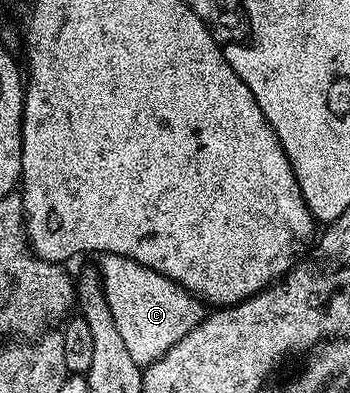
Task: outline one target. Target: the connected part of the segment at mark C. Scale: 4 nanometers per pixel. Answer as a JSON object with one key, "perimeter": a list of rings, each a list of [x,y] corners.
{"perimeter":[[[108,255],[101,261],[104,262],[98,265],[98,272],[104,281],[106,303],[110,303],[114,323],[118,323],[118,331],[134,363],[141,367],[154,363],[204,320],[205,302],[166,275],[154,271],[152,267],[142,267],[142,263],[125,257]]]}

